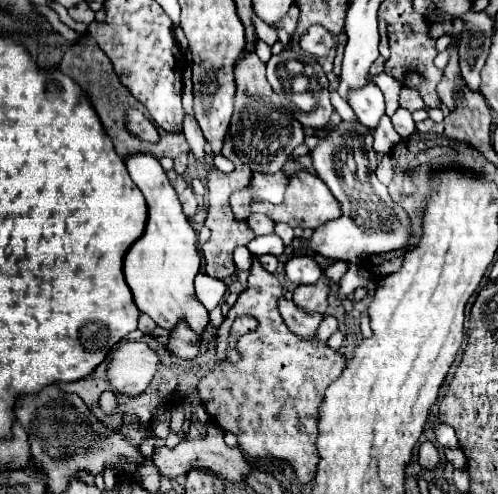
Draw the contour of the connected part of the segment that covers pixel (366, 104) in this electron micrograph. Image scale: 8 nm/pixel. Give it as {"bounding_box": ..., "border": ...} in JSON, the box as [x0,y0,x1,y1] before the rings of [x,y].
{"bounding_box":[347,83,385,129],"border":[[[367,83],[361,89],[353,89],[349,91],[347,103],[351,105],[351,109],[355,111],[355,115],[359,117],[359,121],[371,129],[377,127],[381,115],[385,113],[385,101],[383,101],[383,93],[377,85]]]}

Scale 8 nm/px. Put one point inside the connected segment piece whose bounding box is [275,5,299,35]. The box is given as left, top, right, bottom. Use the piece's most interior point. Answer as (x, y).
(289, 22)

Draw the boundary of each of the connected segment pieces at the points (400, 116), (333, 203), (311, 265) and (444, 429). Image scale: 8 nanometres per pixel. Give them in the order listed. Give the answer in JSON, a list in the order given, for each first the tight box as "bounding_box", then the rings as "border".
[{"bounding_box":[391,107,415,139],"border":[[[399,107],[399,109],[393,113],[391,121],[393,121],[395,131],[397,131],[403,139],[415,133],[415,121],[413,121],[413,117],[411,117],[411,111],[407,111],[407,109]]]},{"bounding_box":[251,169,341,229],"border":[[[301,169],[291,173],[291,183],[287,187],[285,193],[285,201],[281,205],[271,205],[271,203],[253,203],[251,205],[253,211],[257,213],[265,213],[269,215],[275,223],[283,221],[291,227],[309,227],[309,229],[317,229],[319,225],[323,225],[325,221],[333,221],[341,215],[341,205],[339,201],[333,197],[333,193],[329,193],[329,187],[313,173]]]},{"bounding_box":[285,255,323,285],"border":[[[293,255],[285,263],[285,275],[295,285],[315,283],[321,277],[321,273],[323,273],[321,267],[317,265],[317,261],[311,255]]]},{"bounding_box":[435,425,459,449],"border":[[[437,425],[435,439],[437,439],[437,445],[441,445],[441,447],[449,447],[449,449],[457,449],[459,447],[457,435],[455,435],[453,427],[449,427],[449,425]]]}]

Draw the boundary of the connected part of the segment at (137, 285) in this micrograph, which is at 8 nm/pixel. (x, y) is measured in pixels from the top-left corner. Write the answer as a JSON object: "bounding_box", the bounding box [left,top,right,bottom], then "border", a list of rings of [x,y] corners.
{"bounding_box":[125,155,209,337],"border":[[[133,155],[125,159],[131,179],[145,195],[149,219],[145,233],[125,257],[125,279],[133,293],[133,301],[141,313],[147,313],[159,327],[173,331],[183,319],[197,337],[203,337],[209,325],[209,311],[195,295],[193,279],[199,273],[201,257],[197,251],[197,233],[181,209],[175,189],[167,181],[161,163],[151,155]]]}

